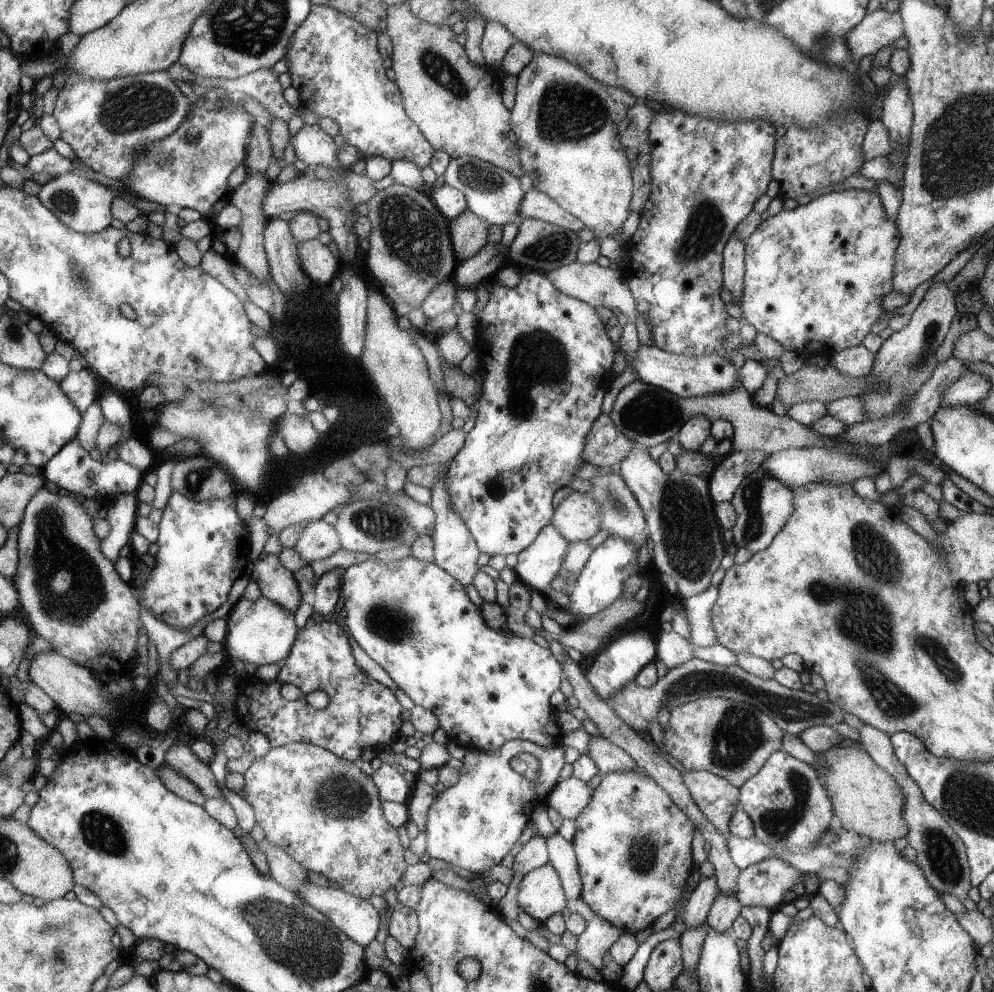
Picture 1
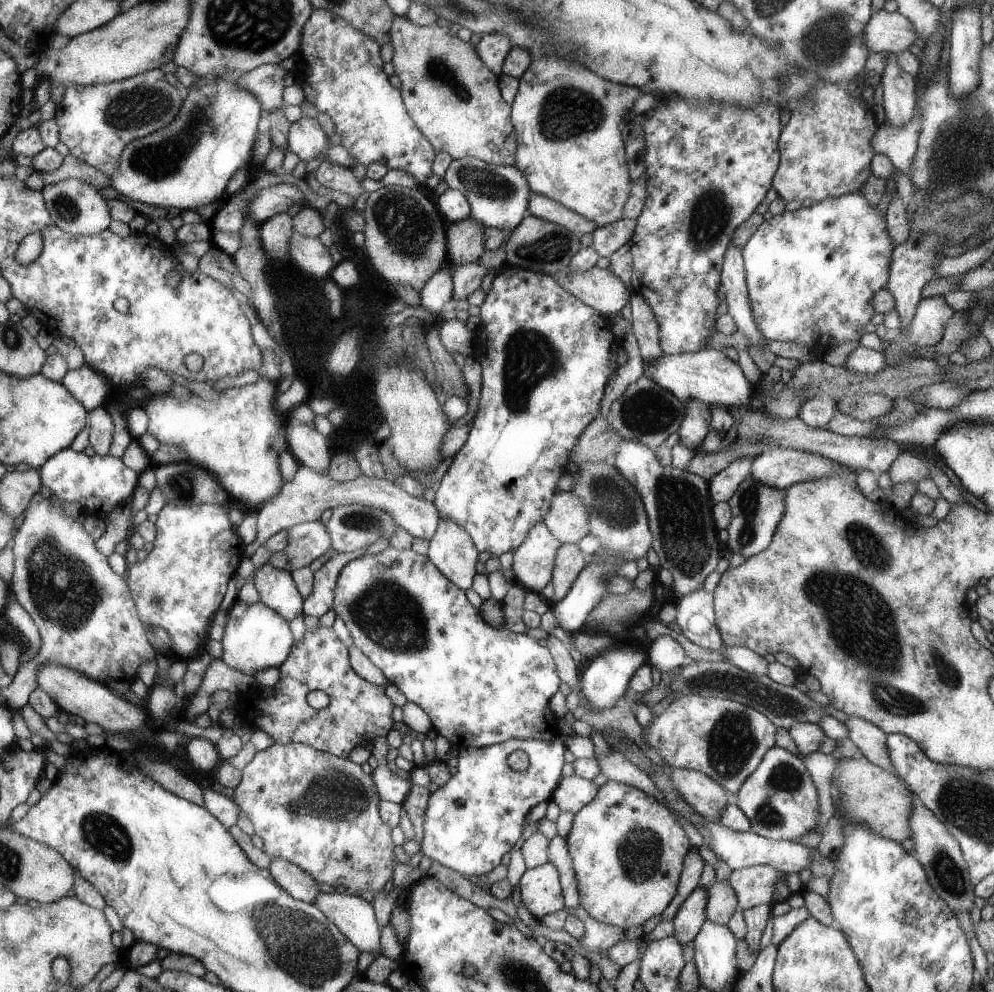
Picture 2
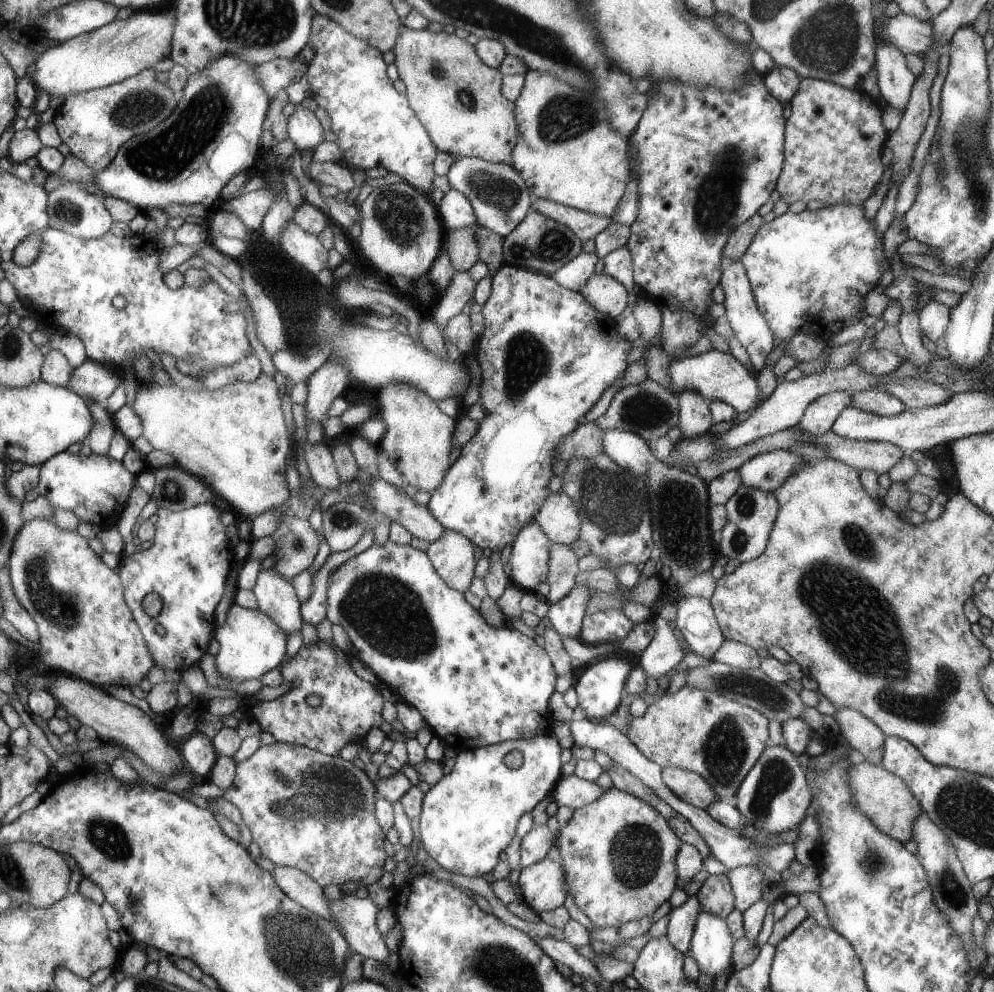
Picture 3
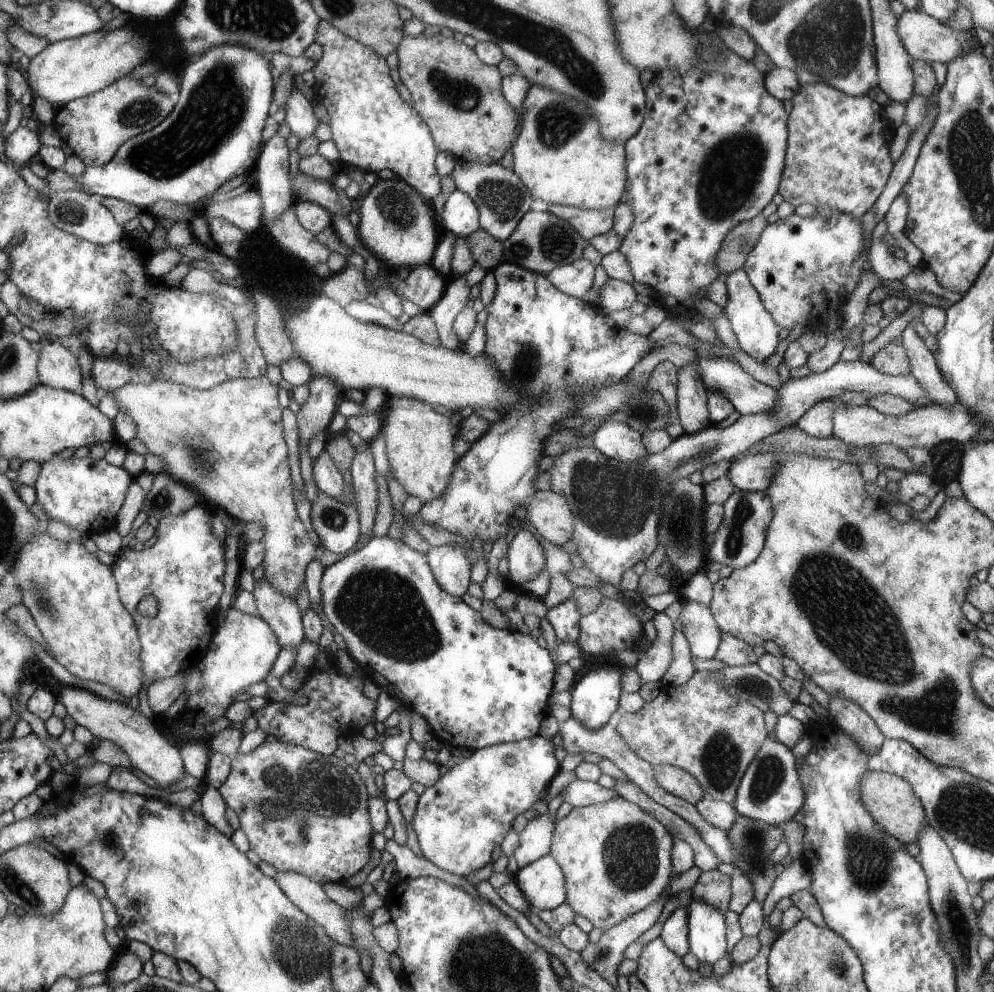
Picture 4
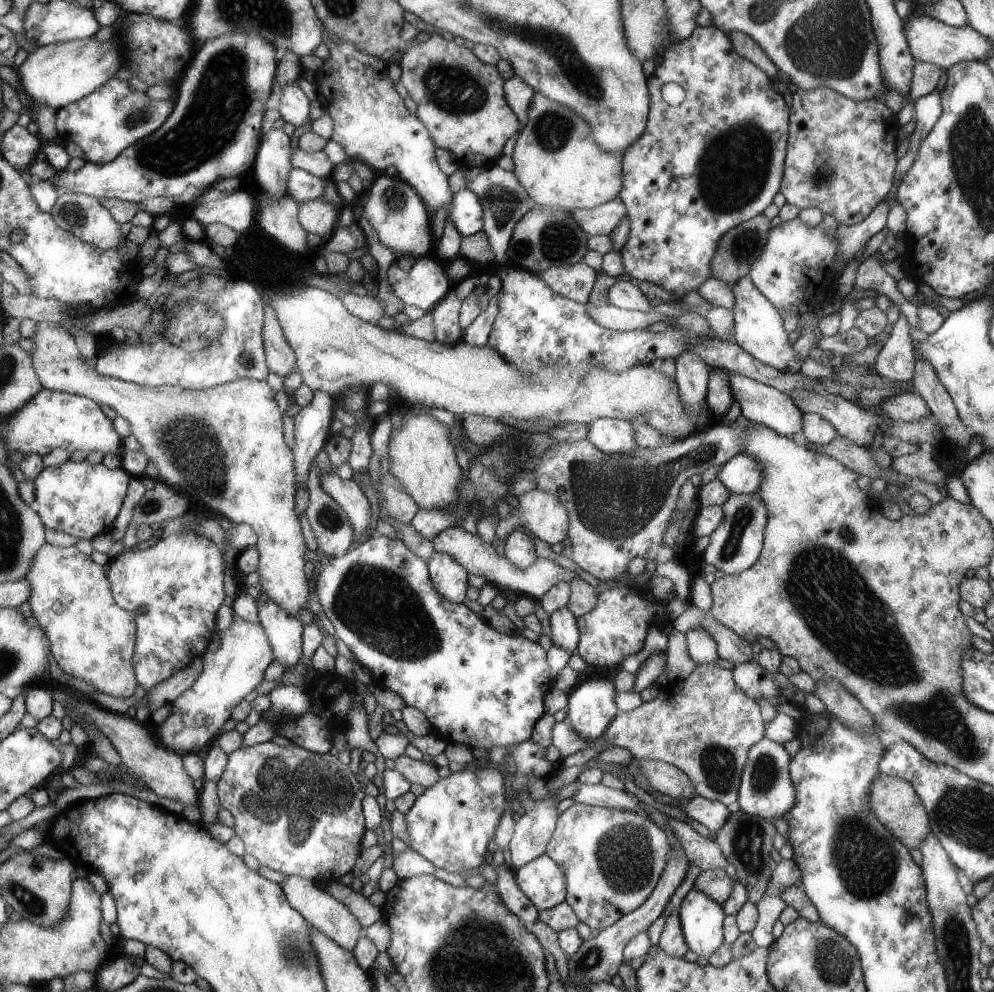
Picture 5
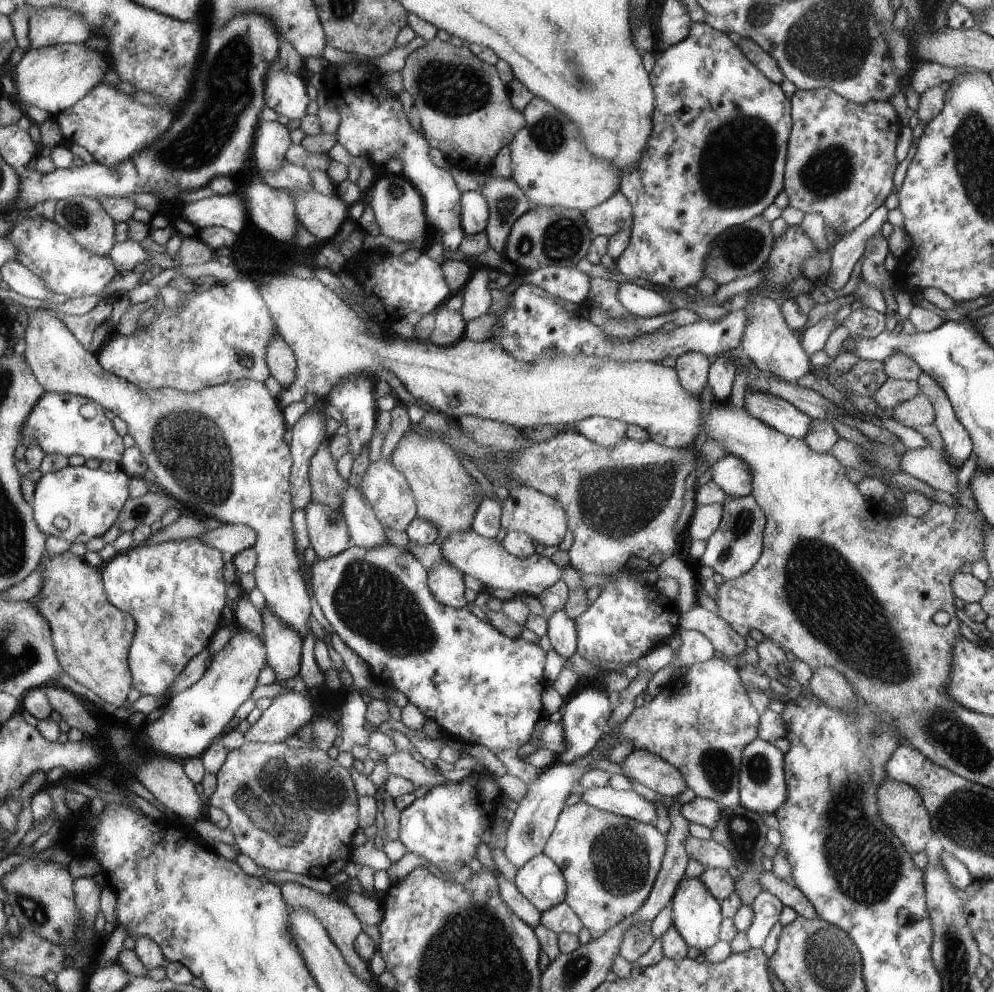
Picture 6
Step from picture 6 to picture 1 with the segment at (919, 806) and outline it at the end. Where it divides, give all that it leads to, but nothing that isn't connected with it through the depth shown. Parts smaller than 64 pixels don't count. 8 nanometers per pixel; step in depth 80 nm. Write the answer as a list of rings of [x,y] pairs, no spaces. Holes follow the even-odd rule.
[[[838,746],[819,754],[822,766],[818,770],[819,780],[825,787],[833,806],[833,814],[842,823],[842,828],[854,832],[862,839],[888,842],[906,837],[908,826],[904,820],[906,798],[894,778],[874,764],[864,748]]]

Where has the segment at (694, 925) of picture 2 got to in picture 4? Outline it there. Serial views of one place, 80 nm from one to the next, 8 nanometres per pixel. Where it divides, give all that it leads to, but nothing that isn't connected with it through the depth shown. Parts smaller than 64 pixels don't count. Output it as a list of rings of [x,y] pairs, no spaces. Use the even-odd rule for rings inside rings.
[[[676,908],[666,922],[660,934],[660,940],[668,946],[678,957],[689,953],[689,916],[688,908]]]

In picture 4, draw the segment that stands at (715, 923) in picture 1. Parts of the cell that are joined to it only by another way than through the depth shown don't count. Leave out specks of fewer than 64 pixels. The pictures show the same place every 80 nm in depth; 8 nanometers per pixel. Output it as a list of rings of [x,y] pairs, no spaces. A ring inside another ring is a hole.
[[[718,869],[703,872],[692,890],[691,900],[710,904],[722,913],[728,911],[731,898],[731,876],[724,875]]]

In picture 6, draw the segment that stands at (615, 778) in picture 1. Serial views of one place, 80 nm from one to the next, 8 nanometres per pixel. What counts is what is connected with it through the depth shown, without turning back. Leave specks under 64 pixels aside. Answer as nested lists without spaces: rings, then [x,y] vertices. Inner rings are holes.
[[[585,803],[565,806],[560,812],[557,824],[548,842],[543,848],[543,855],[560,866],[568,885],[565,902],[576,912],[582,925],[588,932],[602,936],[616,924],[636,914],[642,904],[649,899],[653,884],[661,871],[665,853],[668,851],[668,838],[660,832],[654,823],[642,824],[636,820],[608,813]]]

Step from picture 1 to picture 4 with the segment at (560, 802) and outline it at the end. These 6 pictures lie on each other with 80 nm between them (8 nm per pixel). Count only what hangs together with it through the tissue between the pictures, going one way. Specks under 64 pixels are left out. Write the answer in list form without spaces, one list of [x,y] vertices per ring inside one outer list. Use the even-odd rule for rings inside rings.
[[[579,779],[570,782],[563,788],[562,798],[573,807],[586,807],[594,804],[602,804],[620,796],[615,789],[606,789],[597,782],[582,781]]]

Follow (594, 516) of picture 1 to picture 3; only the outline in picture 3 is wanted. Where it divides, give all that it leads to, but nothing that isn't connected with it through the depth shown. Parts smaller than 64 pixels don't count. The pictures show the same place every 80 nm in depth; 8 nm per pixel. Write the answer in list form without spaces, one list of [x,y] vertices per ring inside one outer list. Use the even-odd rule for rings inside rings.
[[[550,492],[550,497],[537,513],[536,524],[540,524],[553,543],[571,545],[581,537],[583,518],[572,498],[562,492]]]

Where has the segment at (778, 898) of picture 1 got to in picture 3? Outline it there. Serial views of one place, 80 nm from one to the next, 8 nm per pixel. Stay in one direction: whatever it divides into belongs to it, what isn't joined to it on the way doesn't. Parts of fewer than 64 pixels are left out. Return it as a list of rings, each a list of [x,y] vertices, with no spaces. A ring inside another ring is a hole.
[[[740,866],[730,869],[726,876],[732,888],[736,910],[744,912],[762,899],[762,870],[754,866]]]

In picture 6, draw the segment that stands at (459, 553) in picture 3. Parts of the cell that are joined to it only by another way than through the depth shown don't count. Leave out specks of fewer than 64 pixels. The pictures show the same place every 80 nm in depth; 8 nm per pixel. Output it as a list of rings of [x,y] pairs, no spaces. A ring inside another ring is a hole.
[[[438,562],[430,568],[428,572],[428,584],[430,592],[434,593],[434,598],[450,608],[462,609],[467,607],[465,600],[465,575],[446,562]]]

